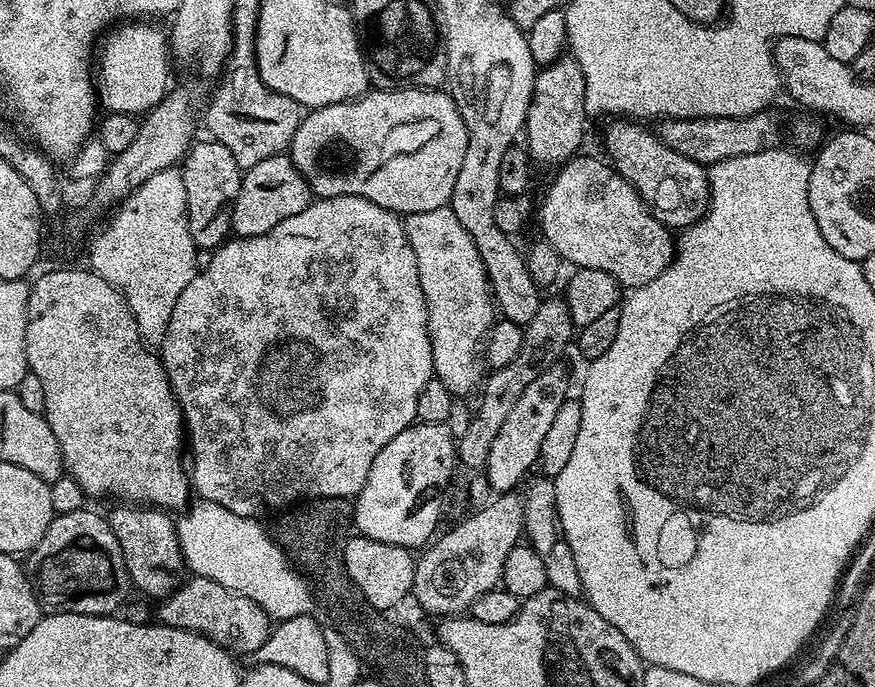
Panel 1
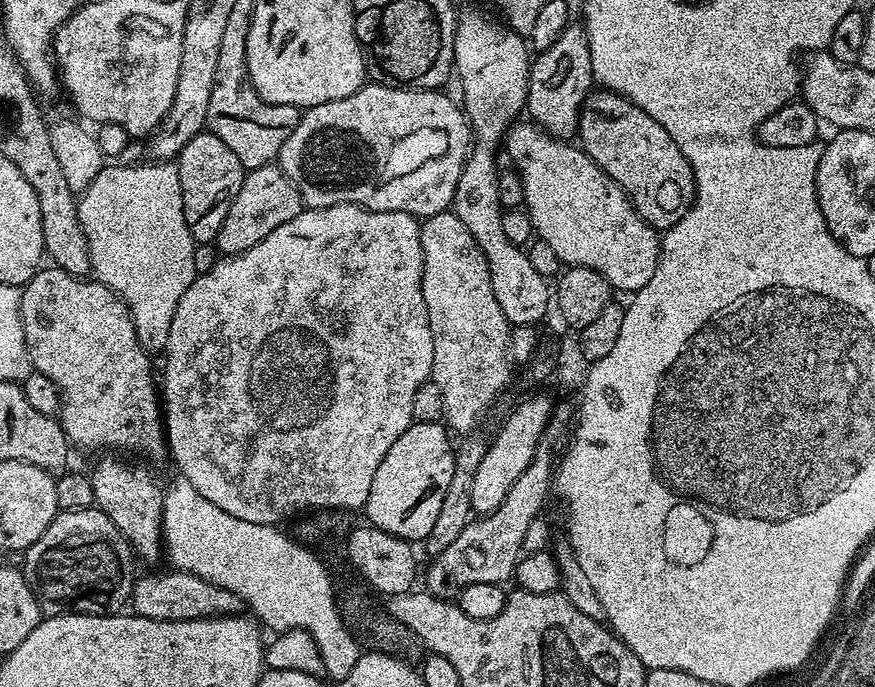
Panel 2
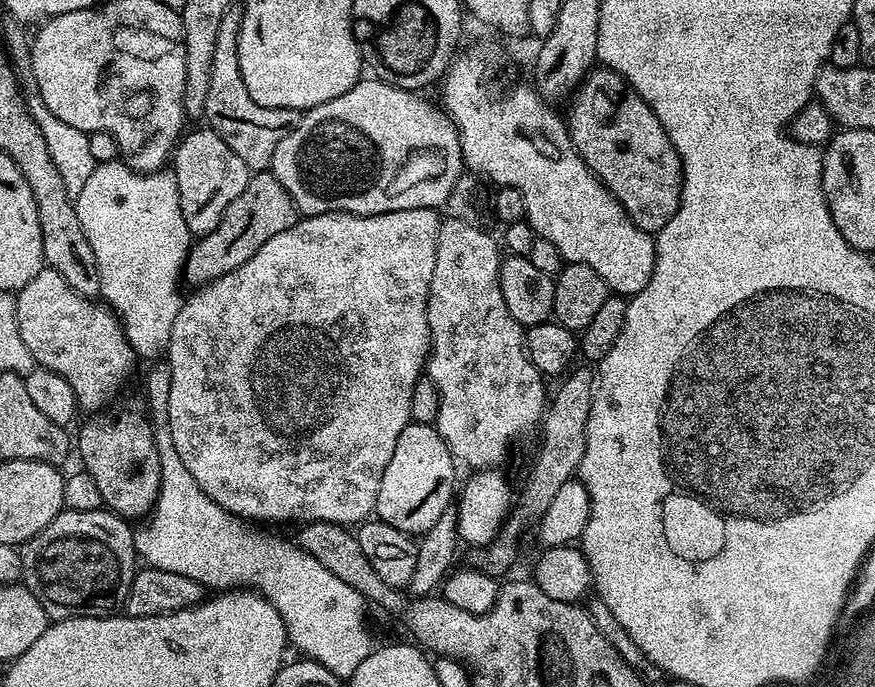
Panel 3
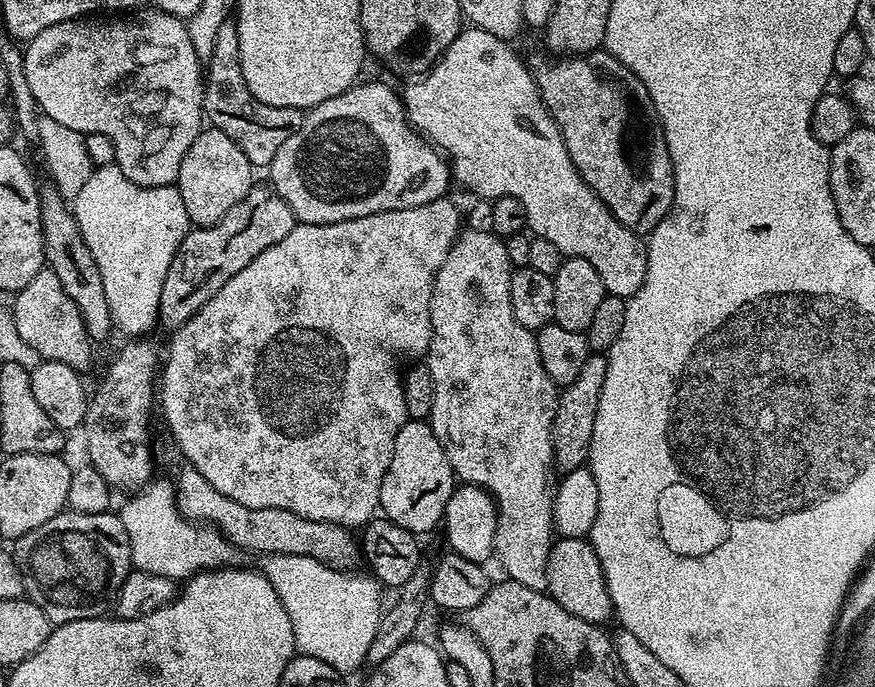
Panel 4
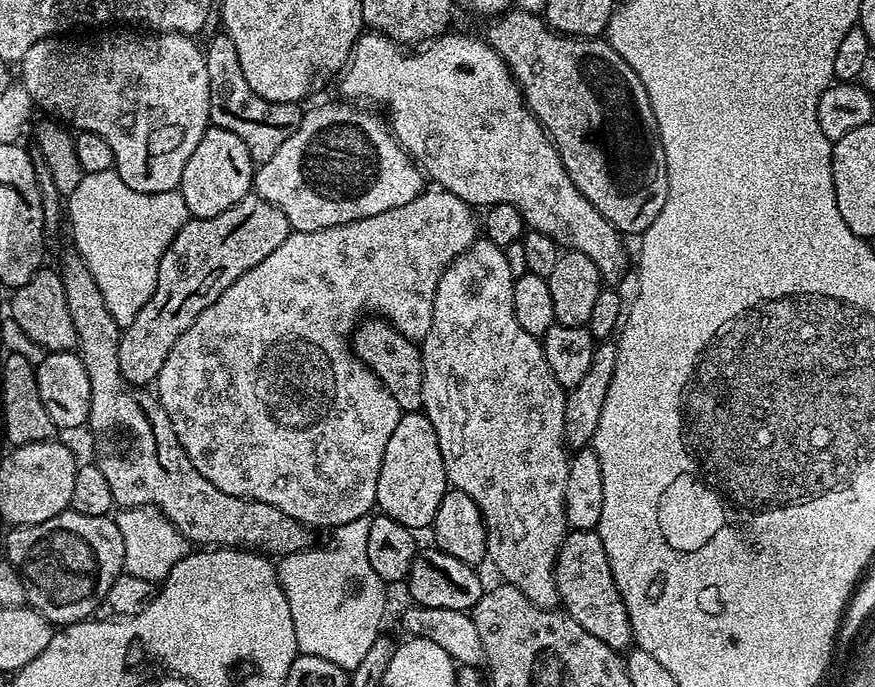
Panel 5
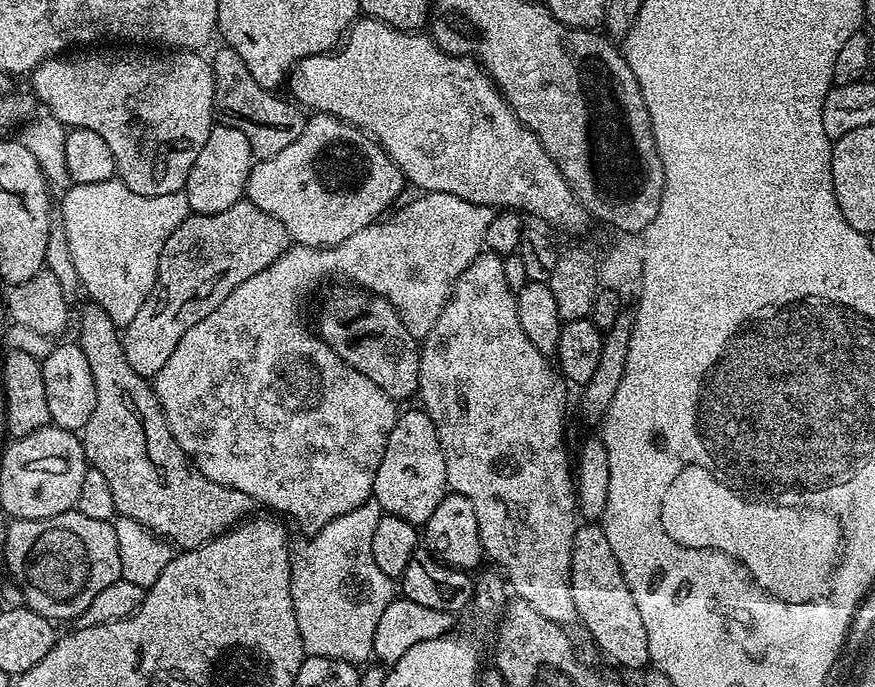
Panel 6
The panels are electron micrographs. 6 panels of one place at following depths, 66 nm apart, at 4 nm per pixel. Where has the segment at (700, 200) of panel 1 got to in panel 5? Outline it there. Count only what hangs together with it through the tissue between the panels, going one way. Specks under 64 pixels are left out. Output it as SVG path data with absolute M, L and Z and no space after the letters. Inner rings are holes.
M513 7L489 24L492 24L486 33L489 46L511 70L520 86L524 105L532 111L558 150L558 158L562 158L570 182L574 182L582 198L586 198L590 206L594 206L594 210L598 210L598 214L622 234L643 234L650 222L658 218L662 206L666 206L668 167L650 98L638 74L626 66L622 54L615 52L607 39L564 36L549 28L543 15L535 12L523 12Z

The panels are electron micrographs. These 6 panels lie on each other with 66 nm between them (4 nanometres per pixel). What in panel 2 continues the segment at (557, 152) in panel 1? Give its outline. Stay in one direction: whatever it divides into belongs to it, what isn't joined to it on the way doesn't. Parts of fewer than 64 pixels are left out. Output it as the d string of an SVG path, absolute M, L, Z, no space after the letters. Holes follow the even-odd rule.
M580 22L569 23L566 30L546 51L539 53L531 61L528 70L528 102L526 112L549 136L565 142L577 135L580 127L580 114L584 103L594 88L594 73L590 62L588 36Z

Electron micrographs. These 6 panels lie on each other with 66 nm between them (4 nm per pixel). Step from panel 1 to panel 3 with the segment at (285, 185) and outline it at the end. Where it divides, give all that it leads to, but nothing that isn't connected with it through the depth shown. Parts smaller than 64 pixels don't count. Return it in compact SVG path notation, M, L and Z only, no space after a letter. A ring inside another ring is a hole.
M260 170L249 175L246 190L226 206L226 214L214 226L210 234L199 237L188 250L188 257L184 260L182 273L183 283L189 284L189 289L199 290L212 280L222 278L230 270L242 266L264 243L270 242L274 234L282 234L282 230L290 230L298 219L296 203L290 198L286 186L278 182L271 171Z

